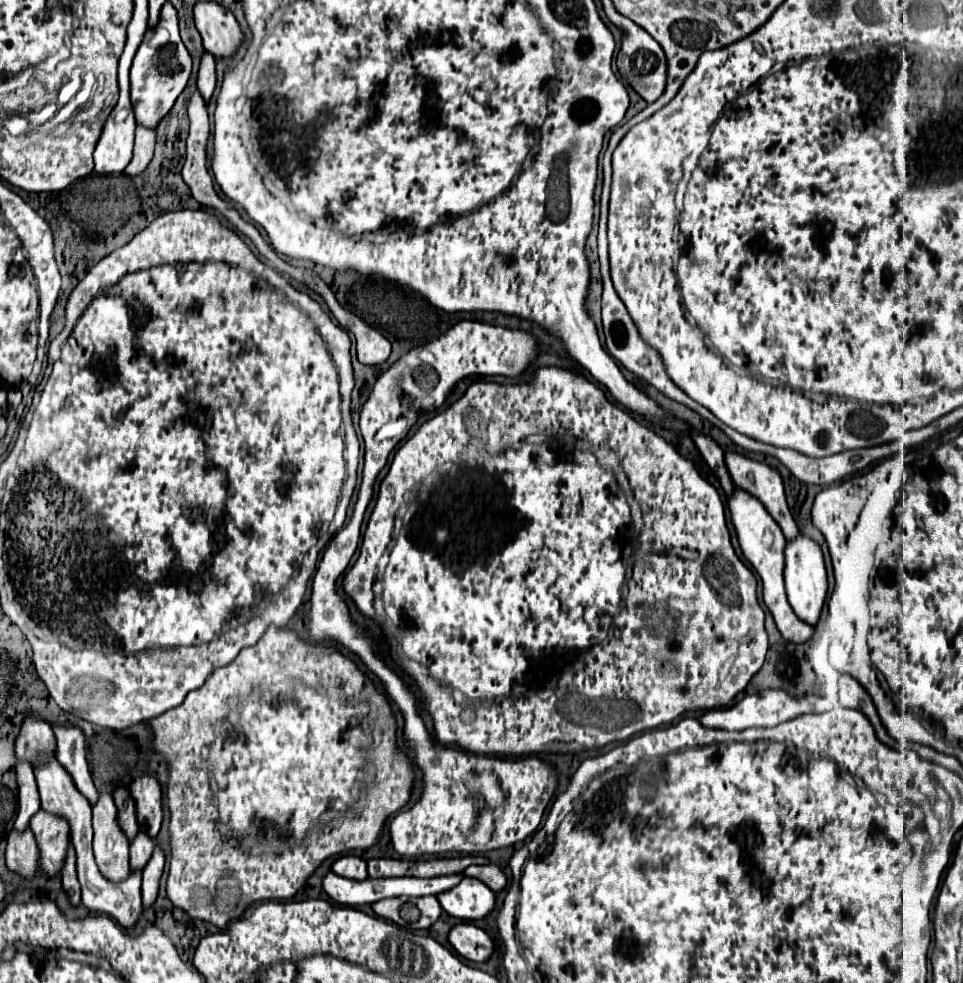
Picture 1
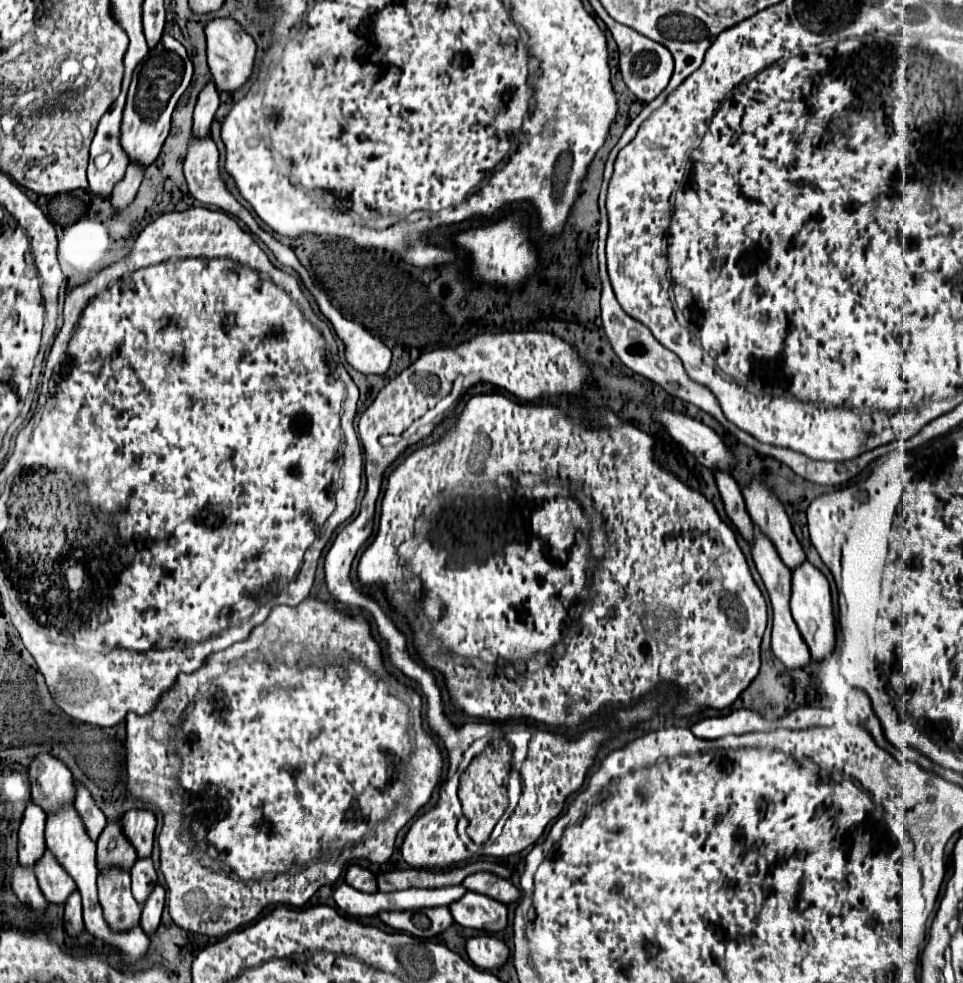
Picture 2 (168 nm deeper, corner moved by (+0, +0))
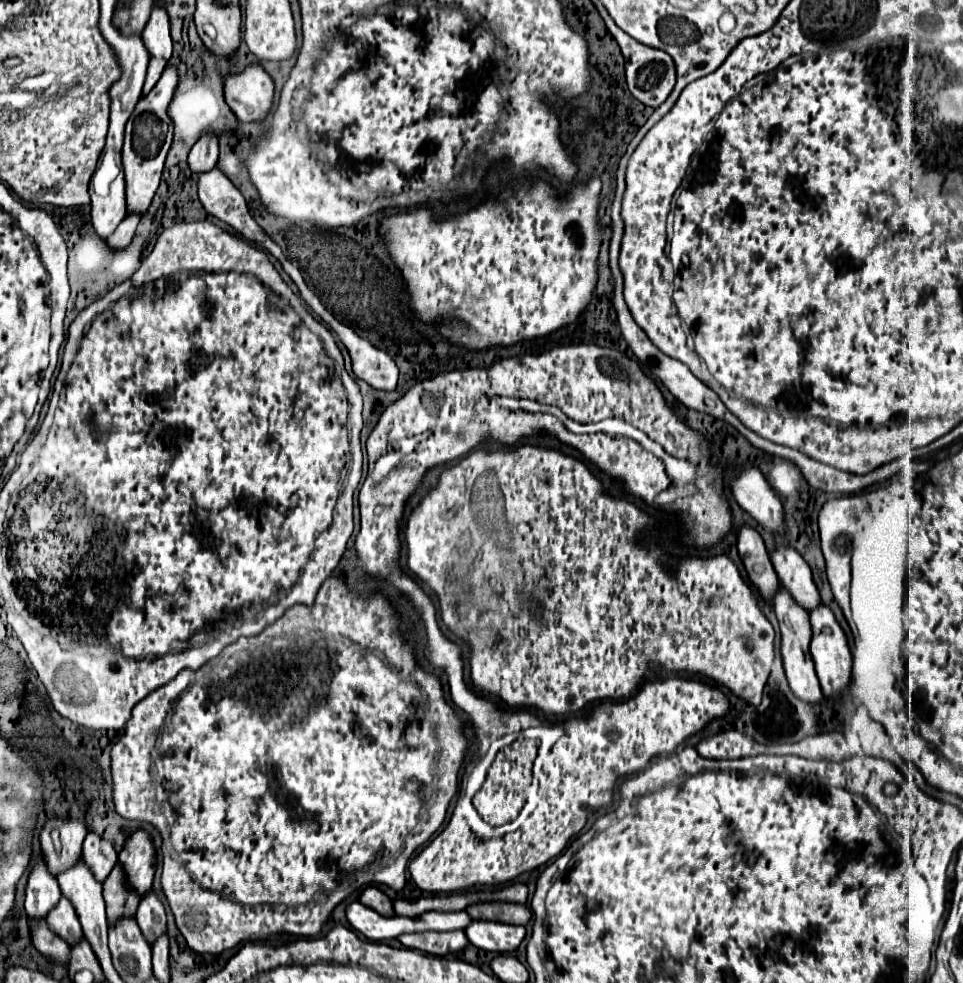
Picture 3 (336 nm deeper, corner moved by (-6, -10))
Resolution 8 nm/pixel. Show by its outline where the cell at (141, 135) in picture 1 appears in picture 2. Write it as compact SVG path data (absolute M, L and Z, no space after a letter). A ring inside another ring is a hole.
M130 163L128 169L126 169L126 175L124 179L114 187L114 193L112 193L112 205L122 209L126 207L128 203L134 201L136 197L136 191L142 183L142 177L144 177L144 165L138 165L138 163Z

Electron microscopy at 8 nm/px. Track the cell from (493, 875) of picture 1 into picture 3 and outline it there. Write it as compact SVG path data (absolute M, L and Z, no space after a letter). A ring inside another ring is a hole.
M482 903L472 905L466 909L472 919L492 919L498 923L512 923L512 925L526 925L532 917L526 905L506 905L506 903Z

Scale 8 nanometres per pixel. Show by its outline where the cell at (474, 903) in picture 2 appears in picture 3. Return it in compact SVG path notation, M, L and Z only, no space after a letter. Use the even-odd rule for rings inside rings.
M472 921L466 927L468 941L484 951L492 953L512 953L518 949L526 935L526 929L520 925L492 923L492 921Z

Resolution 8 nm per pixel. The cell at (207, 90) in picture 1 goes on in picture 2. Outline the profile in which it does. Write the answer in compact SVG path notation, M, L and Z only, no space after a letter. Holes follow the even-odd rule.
M210 81L206 85L206 89L202 89L202 93L198 95L196 101L196 109L194 109L194 135L204 137L210 133L210 125L214 119L214 113L218 109L220 101L218 101L218 89L214 85L214 81Z

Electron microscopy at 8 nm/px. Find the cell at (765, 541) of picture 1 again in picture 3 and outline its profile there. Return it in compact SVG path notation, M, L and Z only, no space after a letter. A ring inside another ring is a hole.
M780 589L774 597L774 611L776 611L778 623L780 623L780 633L782 633L782 661L784 661L788 685L790 685L794 697L798 697L800 701L810 703L810 705L820 705L824 695L822 695L820 683L816 679L816 671L812 667L812 655L808 655L808 643L812 639L812 627L808 623L808 613L804 609L796 607L792 597L784 589Z

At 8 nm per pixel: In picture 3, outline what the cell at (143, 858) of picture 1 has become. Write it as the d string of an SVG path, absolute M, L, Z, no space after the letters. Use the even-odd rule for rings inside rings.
M148 893L138 907L136 923L144 935L144 939L152 945L160 935L166 933L166 911L156 893Z

